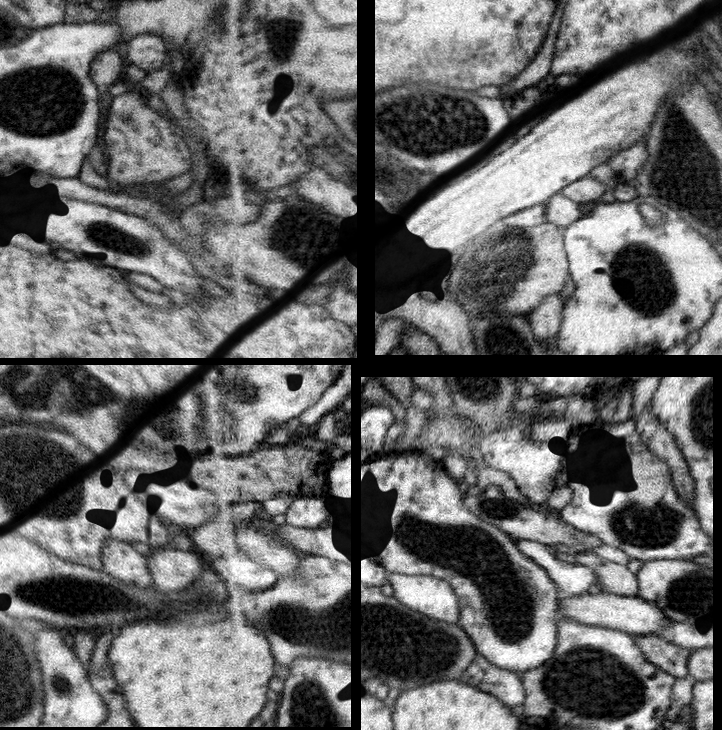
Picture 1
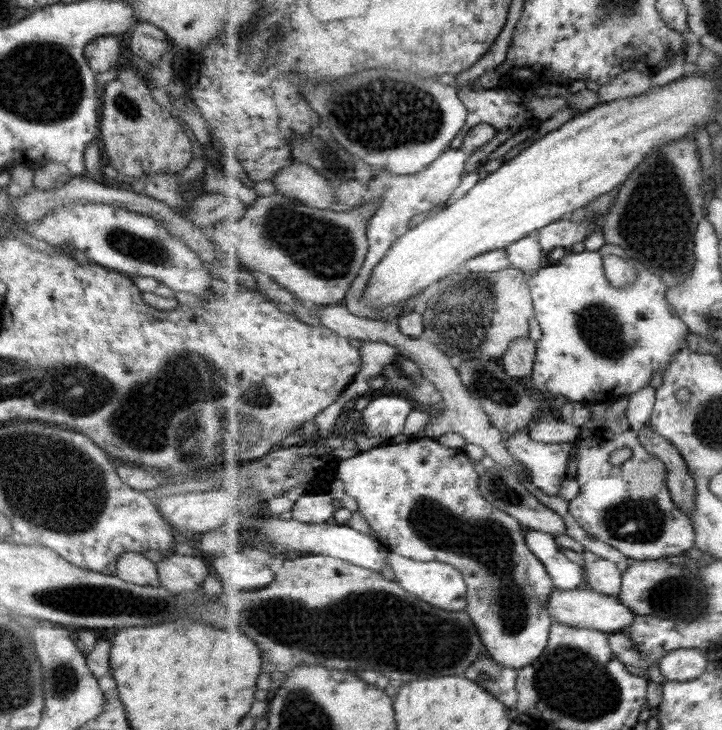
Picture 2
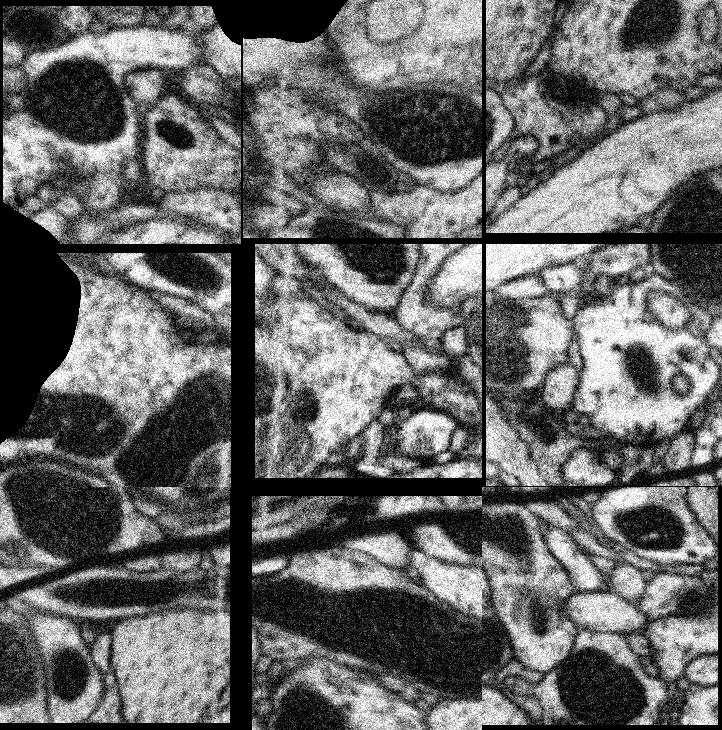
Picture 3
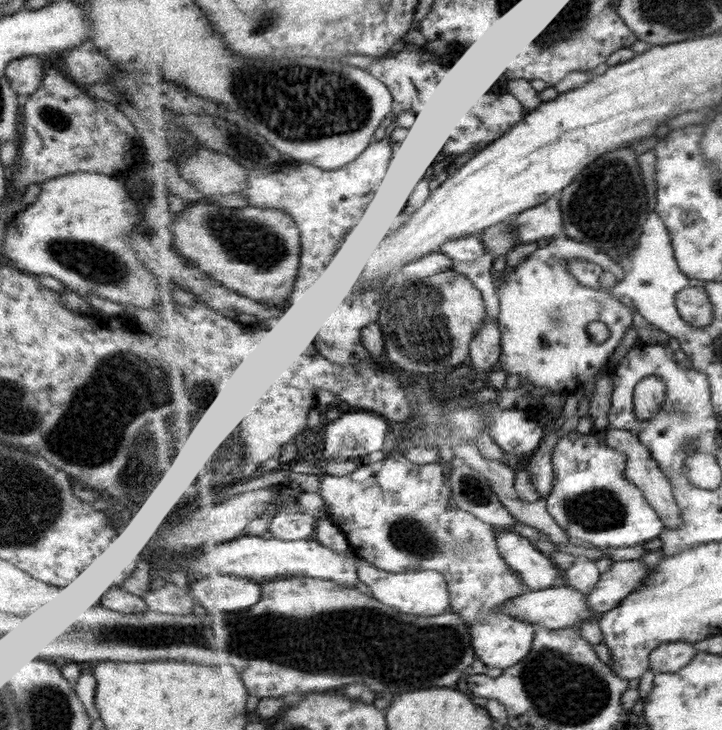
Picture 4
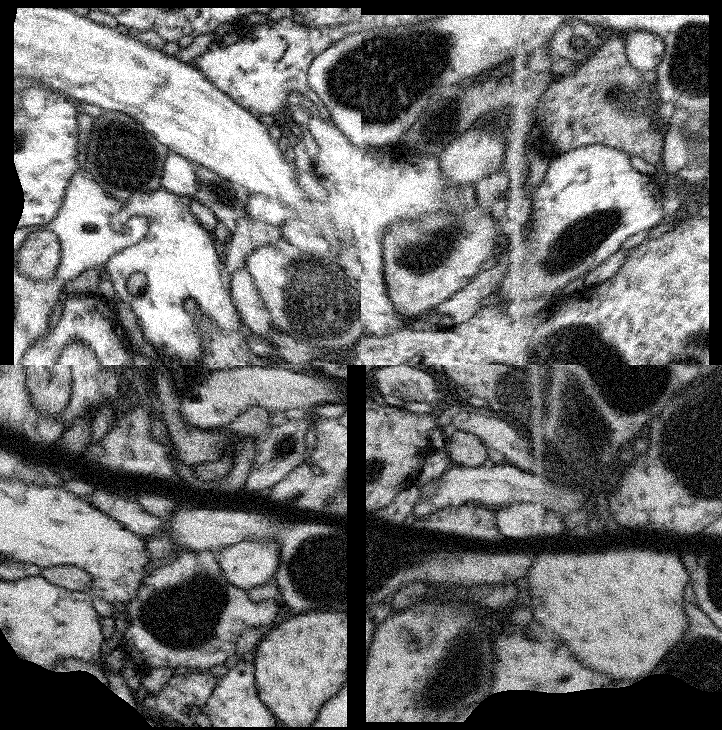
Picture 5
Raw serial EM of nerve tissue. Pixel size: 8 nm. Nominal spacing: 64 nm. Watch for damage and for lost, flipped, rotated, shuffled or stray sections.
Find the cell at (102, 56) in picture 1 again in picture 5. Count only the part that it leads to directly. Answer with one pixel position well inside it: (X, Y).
(644, 50)

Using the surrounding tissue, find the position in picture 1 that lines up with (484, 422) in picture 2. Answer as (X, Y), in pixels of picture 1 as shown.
(465, 429)

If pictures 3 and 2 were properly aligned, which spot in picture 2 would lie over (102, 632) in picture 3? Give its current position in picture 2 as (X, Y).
(97, 640)

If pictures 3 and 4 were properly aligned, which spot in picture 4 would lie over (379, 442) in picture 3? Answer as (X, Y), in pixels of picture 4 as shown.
(312, 446)

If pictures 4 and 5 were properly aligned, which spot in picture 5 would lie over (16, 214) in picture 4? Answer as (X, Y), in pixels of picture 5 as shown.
(655, 178)

